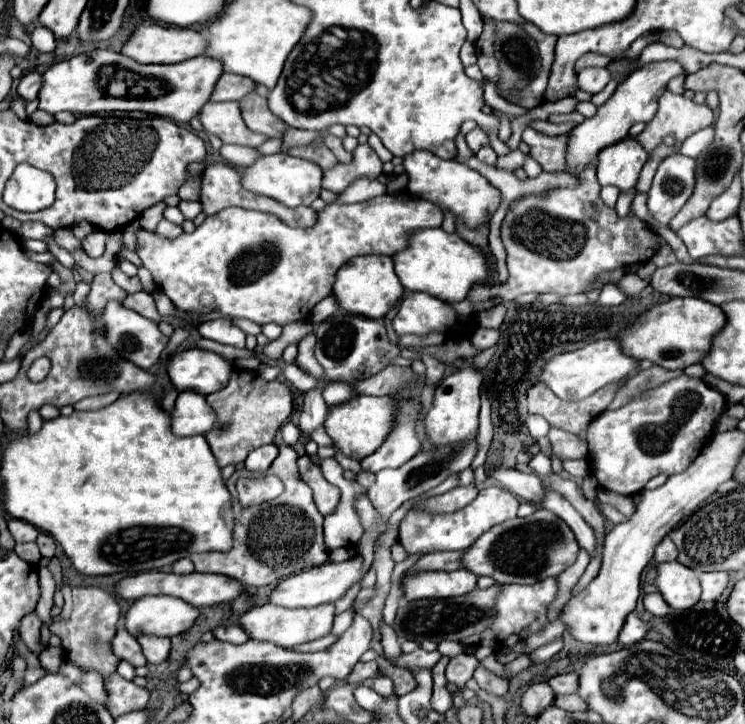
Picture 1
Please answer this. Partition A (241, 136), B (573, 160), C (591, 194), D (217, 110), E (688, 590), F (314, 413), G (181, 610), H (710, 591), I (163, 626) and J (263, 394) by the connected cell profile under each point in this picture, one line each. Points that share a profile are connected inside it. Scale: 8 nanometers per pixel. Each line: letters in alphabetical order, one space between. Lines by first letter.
A D
B
C
E
F
G I
H
J

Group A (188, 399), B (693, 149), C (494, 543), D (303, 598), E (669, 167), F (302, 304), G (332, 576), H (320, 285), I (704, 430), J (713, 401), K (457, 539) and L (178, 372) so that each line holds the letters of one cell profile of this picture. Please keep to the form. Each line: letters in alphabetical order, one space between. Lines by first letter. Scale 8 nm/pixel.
A
B
C
D G
E
F H
I J
K
L

